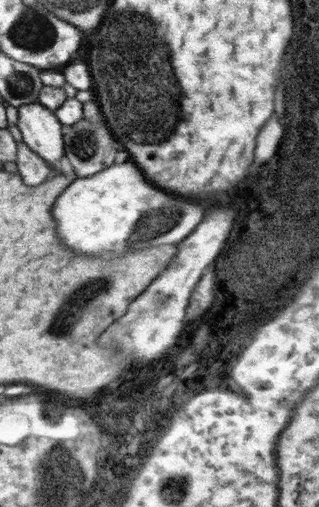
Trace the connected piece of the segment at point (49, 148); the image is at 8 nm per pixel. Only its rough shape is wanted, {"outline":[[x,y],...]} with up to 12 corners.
{"outline":[[40,101],[19,109],[25,142],[53,169],[67,156],[64,124]]}

